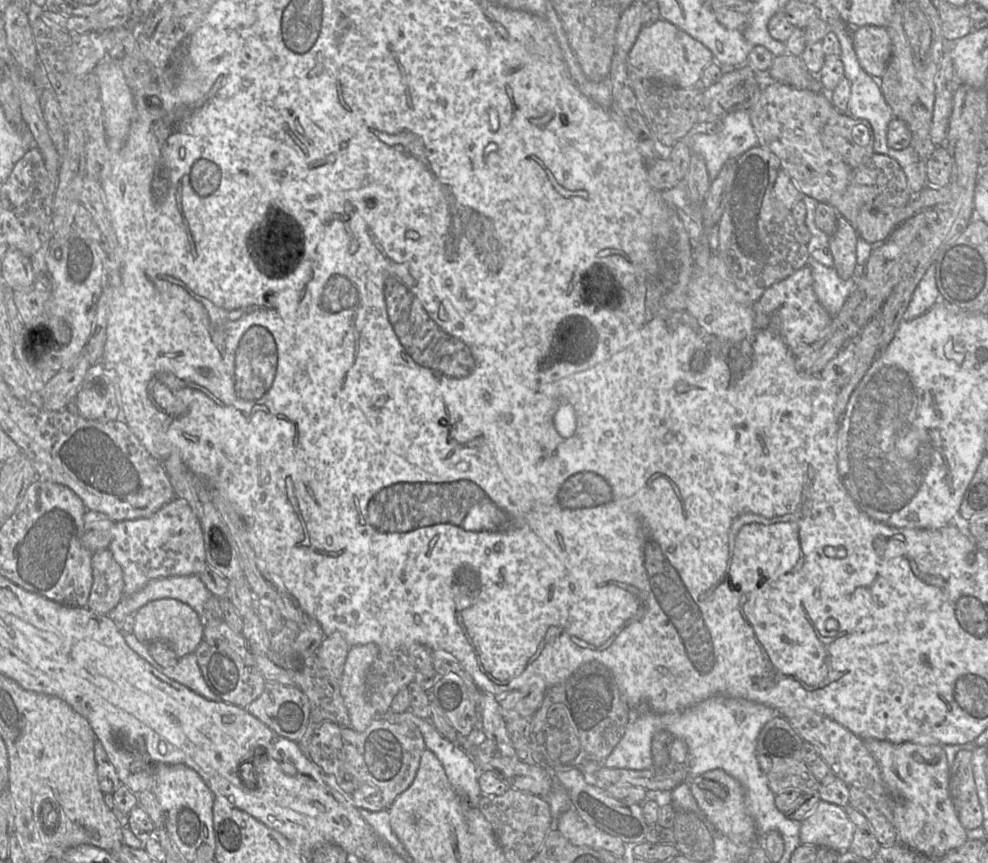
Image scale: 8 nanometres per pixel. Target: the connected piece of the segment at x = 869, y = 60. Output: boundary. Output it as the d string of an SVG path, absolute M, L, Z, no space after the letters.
M873 25L852 28L852 43L862 69L879 79L892 55L892 43L887 28Z

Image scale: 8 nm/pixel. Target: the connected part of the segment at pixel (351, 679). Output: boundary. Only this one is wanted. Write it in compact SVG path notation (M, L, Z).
M373 643L352 646L341 677L341 696L350 717L350 728L357 732L367 729L380 716L366 697L369 668L381 650Z

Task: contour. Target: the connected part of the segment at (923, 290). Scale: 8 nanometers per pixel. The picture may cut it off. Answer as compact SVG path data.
M929 267L914 290L911 301L904 313L904 320L913 320L930 310L940 301L936 285L935 269Z

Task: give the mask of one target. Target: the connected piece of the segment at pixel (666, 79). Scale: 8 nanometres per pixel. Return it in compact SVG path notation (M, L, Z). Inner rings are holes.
M662 18L644 25L628 54L628 64L649 78L681 88L700 87L701 73L712 62L713 54L706 46Z

